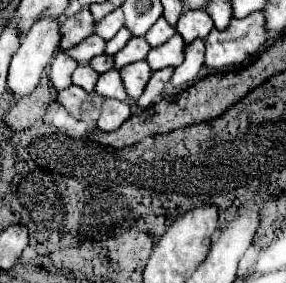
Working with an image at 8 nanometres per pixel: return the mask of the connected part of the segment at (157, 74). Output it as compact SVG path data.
M165 67L165 69L153 71L153 75L151 75L151 79L149 79L145 91L143 91L143 95L137 99L137 105L139 105L141 109L153 105L153 103L161 97L161 93L163 93L165 85L169 83L171 75L173 75L173 67Z

